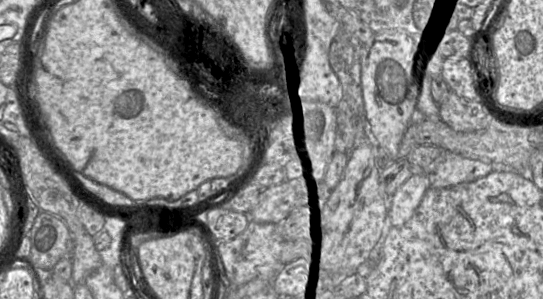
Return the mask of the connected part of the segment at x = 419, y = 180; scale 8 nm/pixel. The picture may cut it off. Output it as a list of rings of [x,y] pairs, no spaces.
[[[417,173],[397,189],[390,198],[390,209],[388,211],[393,227],[405,224],[413,216],[429,188],[429,175]]]

